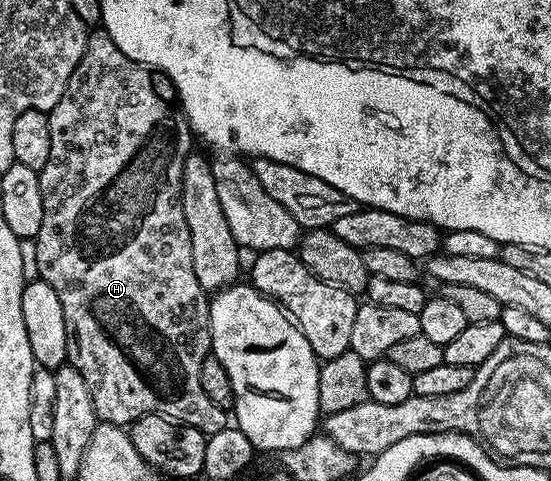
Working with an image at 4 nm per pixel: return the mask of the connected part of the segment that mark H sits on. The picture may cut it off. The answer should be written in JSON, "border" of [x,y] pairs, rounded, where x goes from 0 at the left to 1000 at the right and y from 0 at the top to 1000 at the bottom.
{"border":[[[162,64],[149,121],[134,154],[127,154],[127,170],[113,204],[105,204],[105,212],[87,235],[91,328],[80,351],[71,358],[80,443],[76,470],[62,493],[73,563],[71,580],[85,586],[98,603],[98,611],[105,611],[105,628],[113,628],[113,653],[120,661],[123,680],[123,748],[136,757],[149,786],[156,786],[156,802],[171,836],[176,875],[236,886],[260,865],[301,865],[314,877],[343,881],[352,894],[379,909],[396,902],[396,894],[416,888],[417,865],[408,850],[381,836],[381,827],[374,827],[374,811],[367,811],[367,753],[385,728],[385,672],[377,642],[381,615],[352,570],[352,528],[345,528],[345,470],[338,462],[330,424],[334,403],[330,362],[338,328],[350,314],[352,277],[341,264],[332,231],[319,220],[310,225],[290,202],[274,156],[278,158],[278,152],[263,135],[229,121],[229,112],[214,104],[214,96],[203,85],[196,67]]]}

